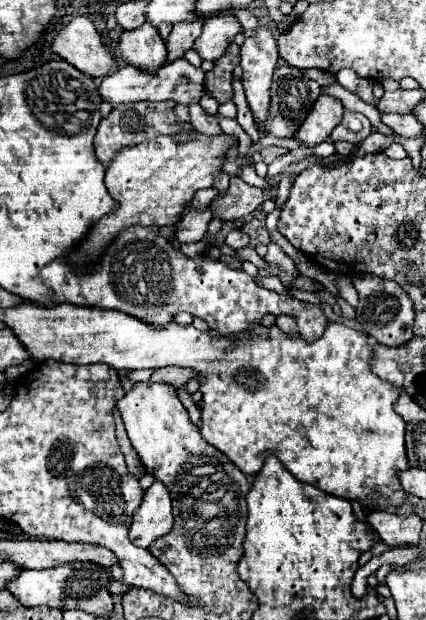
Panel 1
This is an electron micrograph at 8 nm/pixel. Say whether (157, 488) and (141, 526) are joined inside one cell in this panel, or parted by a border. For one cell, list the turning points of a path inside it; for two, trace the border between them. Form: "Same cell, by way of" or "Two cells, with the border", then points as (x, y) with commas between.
Same cell, by way of (152, 508)

